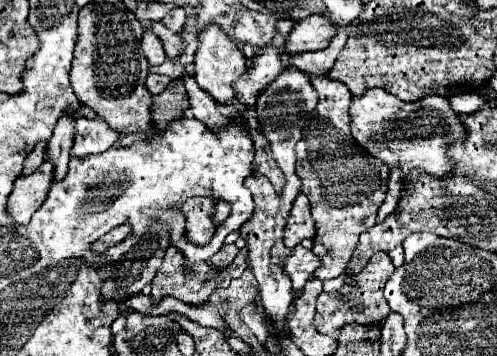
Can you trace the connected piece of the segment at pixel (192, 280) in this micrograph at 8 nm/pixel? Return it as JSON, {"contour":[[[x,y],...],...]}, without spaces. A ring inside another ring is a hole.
{"contour":[[[171,245],[167,249],[167,255],[163,259],[163,265],[159,269],[159,273],[155,275],[155,281],[151,283],[153,291],[151,291],[151,299],[153,299],[153,305],[157,305],[163,297],[175,297],[183,303],[189,303],[189,305],[203,305],[209,301],[211,293],[217,289],[217,285],[221,283],[223,275],[219,275],[223,269],[227,269],[227,265],[231,265],[231,261],[237,257],[239,249],[235,245],[223,245],[211,259],[207,261],[197,261],[193,265],[187,265],[183,261],[183,253]]]}

